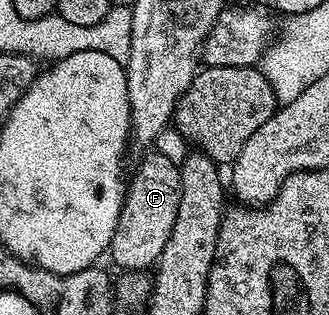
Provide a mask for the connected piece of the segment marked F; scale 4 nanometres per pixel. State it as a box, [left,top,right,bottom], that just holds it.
[108,151,180,271]

